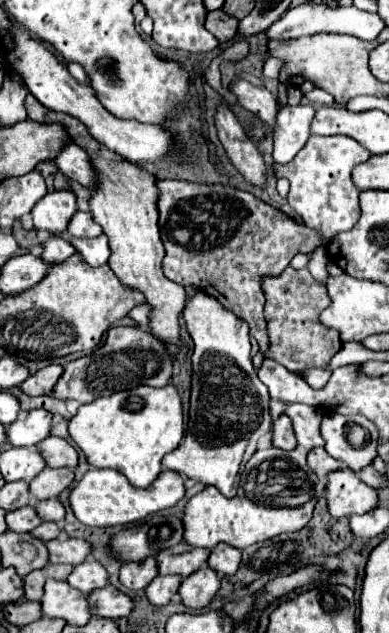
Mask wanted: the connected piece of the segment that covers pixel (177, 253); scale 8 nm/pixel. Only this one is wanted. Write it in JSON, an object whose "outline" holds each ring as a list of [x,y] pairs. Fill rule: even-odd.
{"outline":[[[159,181],[157,187],[161,187],[161,197],[159,197],[159,203],[157,203],[157,205],[159,205],[159,211],[161,211],[159,227],[161,227],[161,239],[163,239],[165,251],[167,251],[165,261],[163,261],[163,271],[165,271],[165,275],[167,275],[171,281],[175,281],[175,283],[193,285],[193,287],[197,287],[197,289],[203,289],[205,293],[217,297],[217,299],[221,301],[221,305],[225,305],[225,307],[227,307],[229,311],[233,311],[237,317],[245,319],[245,321],[249,323],[249,329],[251,329],[249,335],[255,337],[255,341],[259,343],[259,351],[261,351],[263,357],[265,357],[265,353],[267,353],[267,349],[269,349],[269,337],[267,337],[267,325],[265,325],[265,317],[263,317],[265,297],[263,297],[263,293],[261,293],[261,277],[263,277],[263,275],[277,275],[277,273],[281,273],[281,271],[289,265],[289,261],[293,259],[293,255],[297,255],[297,253],[311,253],[315,247],[319,247],[319,245],[321,245],[319,233],[313,231],[313,229],[309,229],[307,225],[295,223],[293,219],[289,219],[289,217],[283,215],[281,211],[269,207],[267,203],[263,203],[261,199],[257,199],[255,195],[251,195],[251,193],[247,193],[247,191],[233,189],[233,187],[229,187],[229,185],[201,185],[201,183],[189,183],[189,181]]]}

